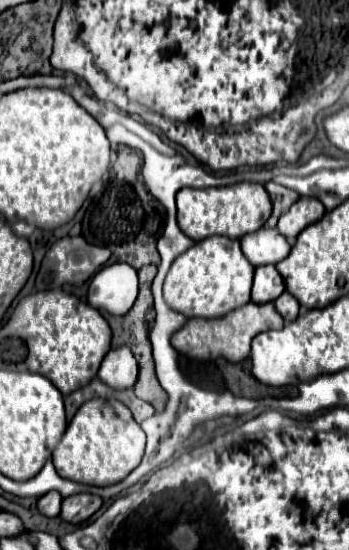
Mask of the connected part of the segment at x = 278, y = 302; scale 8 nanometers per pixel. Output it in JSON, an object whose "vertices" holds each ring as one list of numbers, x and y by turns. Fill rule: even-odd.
{"vertices":[[285,291,281,297,275,299,275,309,277,309,277,313,279,313,285,321,293,321,293,319,297,317,297,313,299,313,299,303,297,303,297,299,295,299,293,295,289,295,289,293]]}

